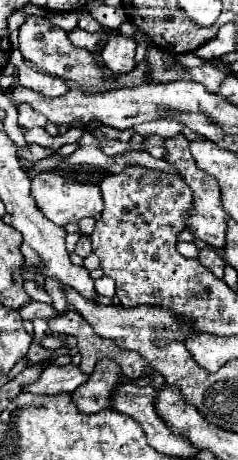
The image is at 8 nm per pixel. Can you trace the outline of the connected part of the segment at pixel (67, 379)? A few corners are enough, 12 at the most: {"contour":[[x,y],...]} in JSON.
{"contour":[[76,365],[48,367],[26,387],[38,395],[74,393],[88,381]]}

